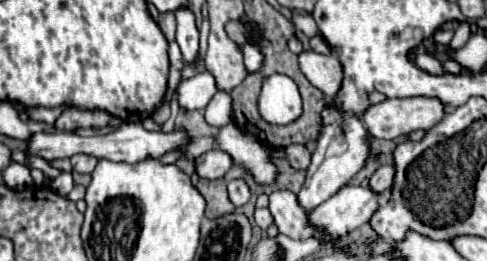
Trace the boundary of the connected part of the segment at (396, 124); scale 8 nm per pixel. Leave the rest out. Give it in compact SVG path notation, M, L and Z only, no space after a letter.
M409 97L409 99L385 99L383 103L371 105L369 111L363 115L363 123L367 125L369 133L379 139L397 139L399 135L407 135L411 131L423 129L429 131L445 117L445 107L435 97Z

